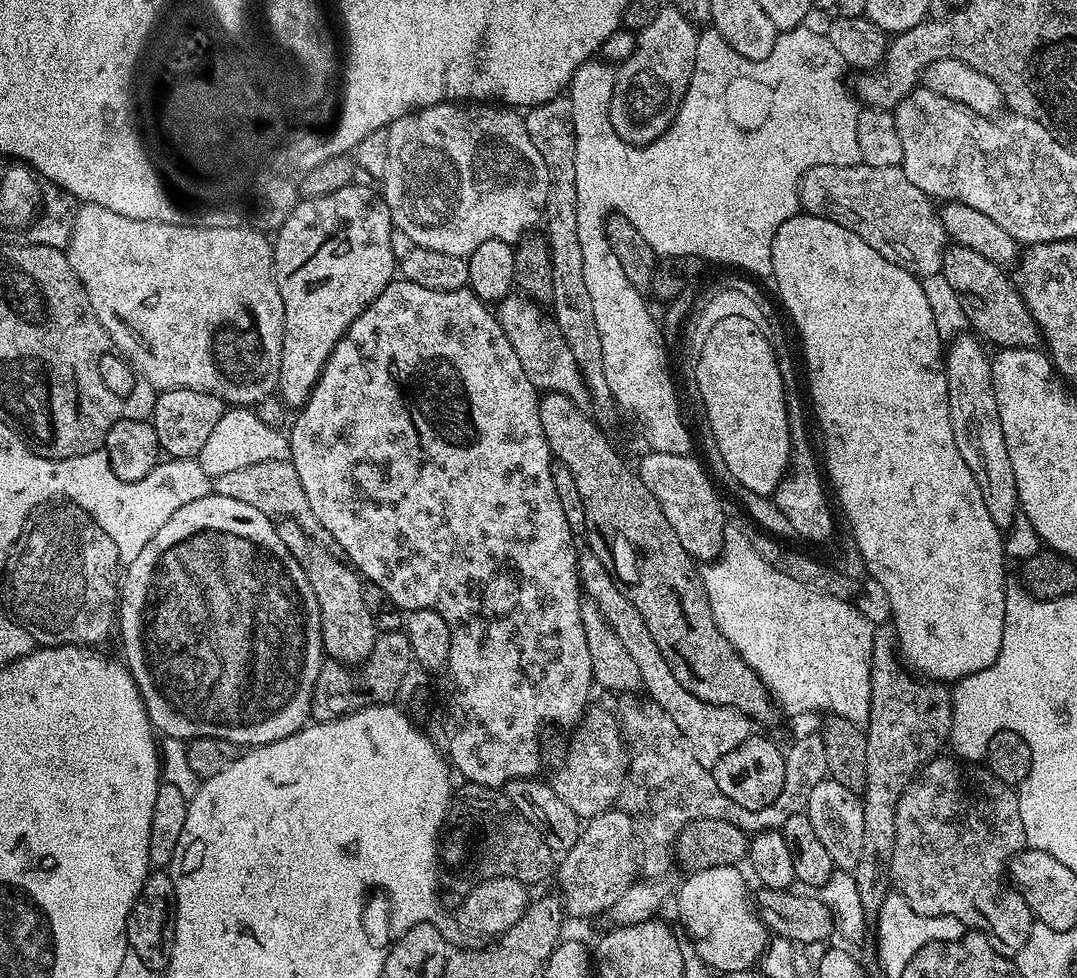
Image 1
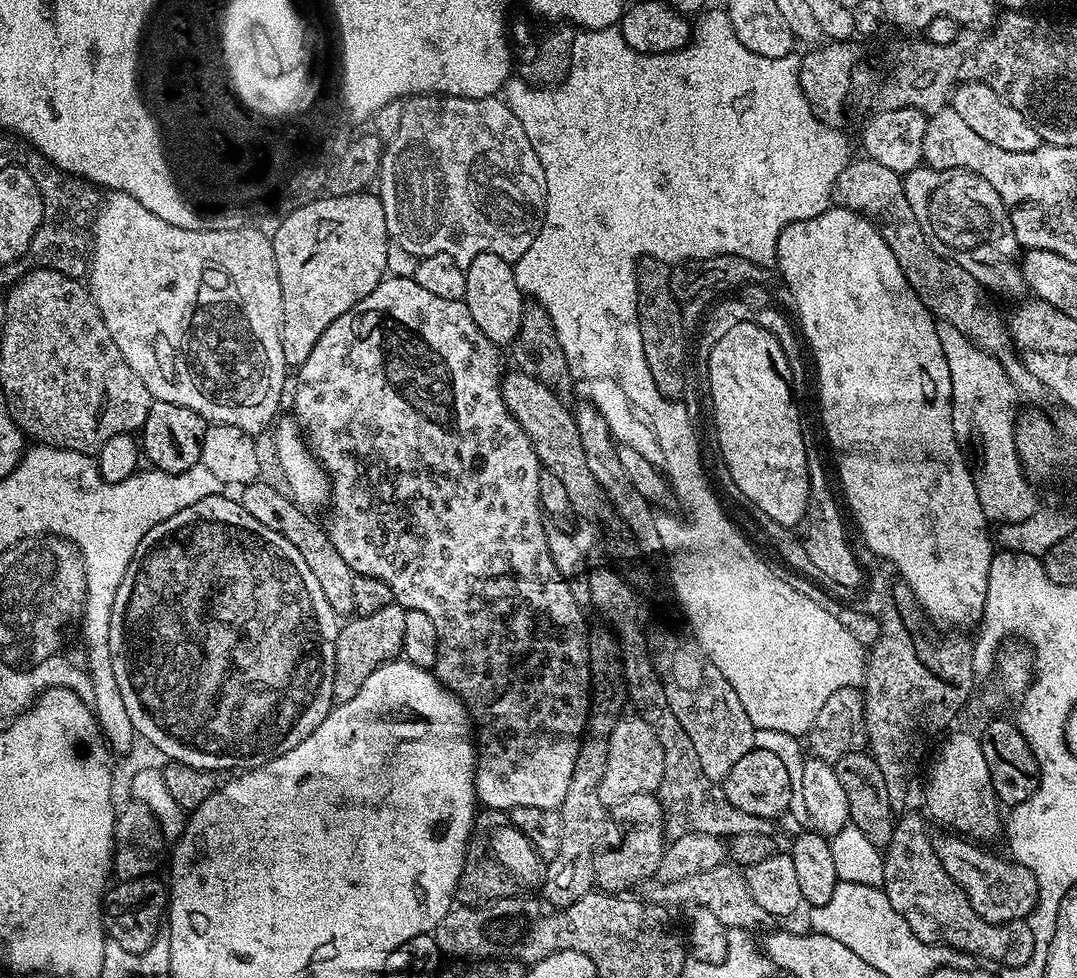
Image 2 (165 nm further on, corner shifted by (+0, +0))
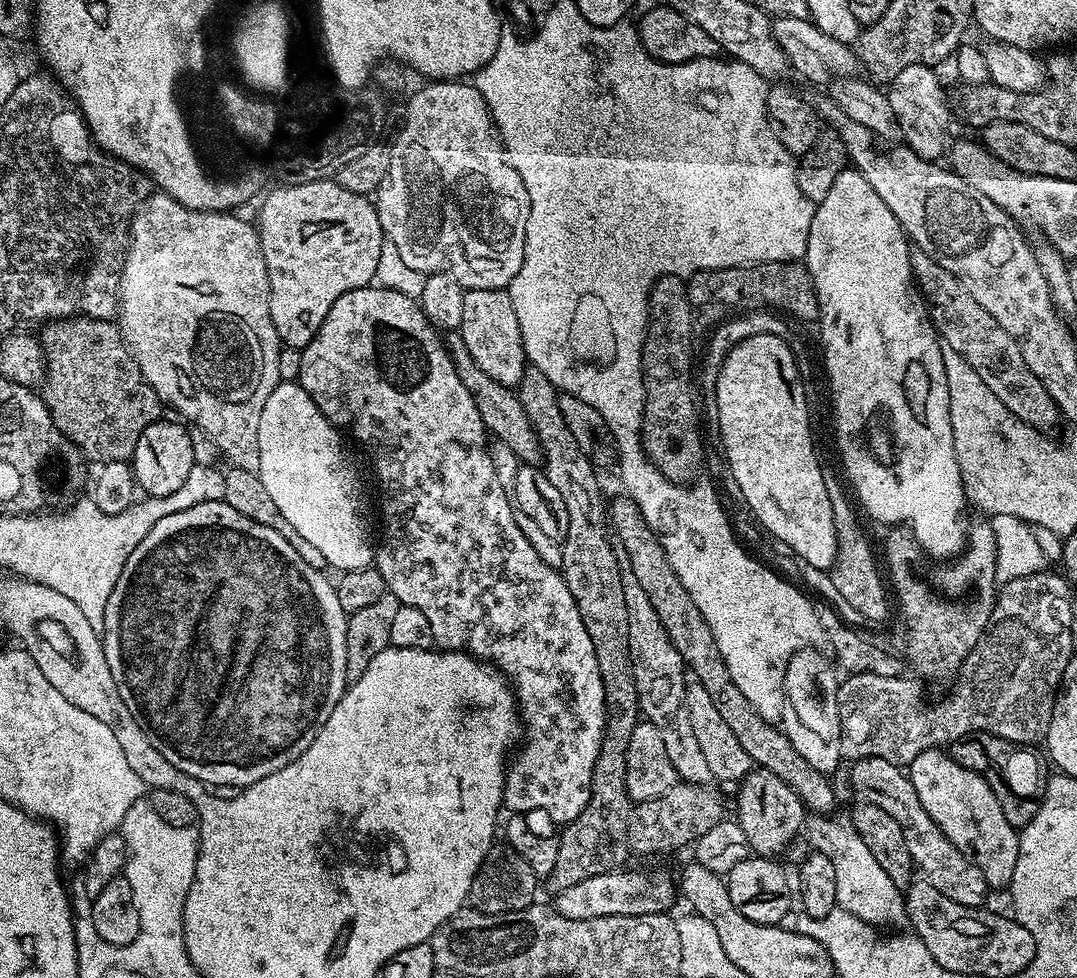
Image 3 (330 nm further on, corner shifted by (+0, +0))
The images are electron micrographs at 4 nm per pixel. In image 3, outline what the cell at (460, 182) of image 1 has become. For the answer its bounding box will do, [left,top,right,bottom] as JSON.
[374,82,530,290]

